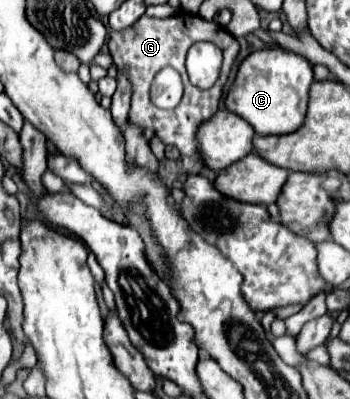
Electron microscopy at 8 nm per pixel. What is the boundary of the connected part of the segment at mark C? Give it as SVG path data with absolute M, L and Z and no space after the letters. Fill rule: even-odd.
M279 47L253 51L239 65L237 77L225 97L225 107L245 119L257 135L291 133L297 131L305 119L311 83L313 65L305 57Z

